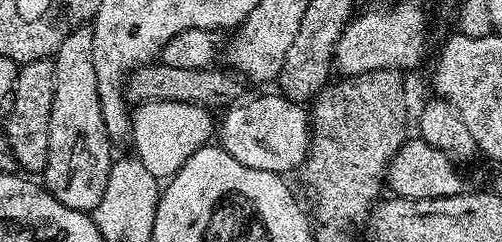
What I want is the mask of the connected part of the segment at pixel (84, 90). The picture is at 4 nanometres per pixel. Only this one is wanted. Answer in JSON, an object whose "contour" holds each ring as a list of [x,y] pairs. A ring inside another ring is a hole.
{"contour":[[[83,26],[72,30],[64,42],[60,42],[54,53],[54,97],[52,98],[52,122],[48,126],[48,166],[44,173],[45,191],[53,196],[65,208],[93,213],[100,198],[104,198],[104,186],[108,186],[112,155],[112,141],[104,126],[104,114],[100,110],[100,94],[96,86],[96,66],[92,62],[93,27]]]}

